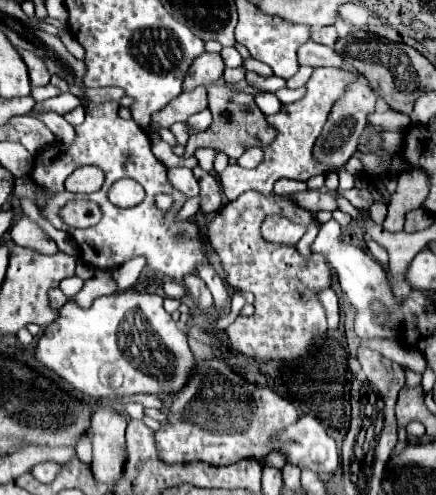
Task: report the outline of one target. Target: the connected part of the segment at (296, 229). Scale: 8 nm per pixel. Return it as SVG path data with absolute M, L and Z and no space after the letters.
M281 214L267 216L261 226L261 234L263 234L265 242L285 244L285 246L295 246L301 240L301 236L305 234L305 230L307 230L307 226L297 224Z

